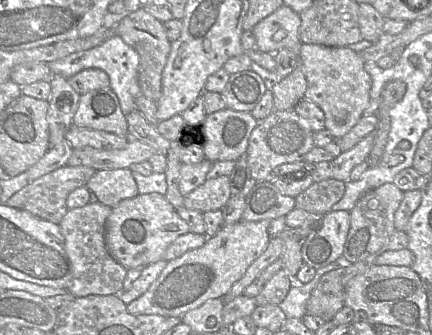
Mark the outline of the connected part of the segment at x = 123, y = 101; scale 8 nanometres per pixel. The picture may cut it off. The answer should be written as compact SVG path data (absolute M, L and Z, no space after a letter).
M113 34L108 40L93 48L72 53L68 56L48 63L51 75L70 78L85 69L101 69L109 75L110 88L117 95L125 116L137 110L136 97L141 94L139 85L140 57L138 52L127 45L120 36Z

